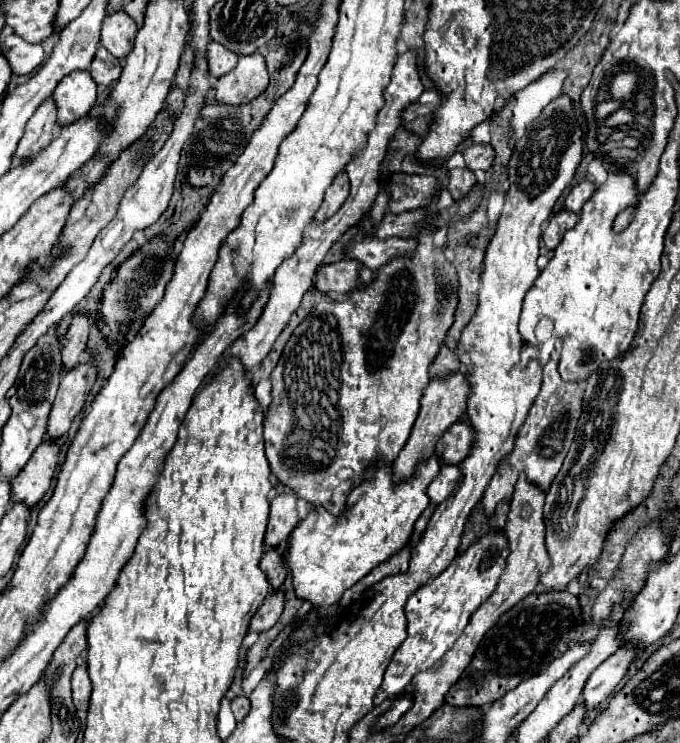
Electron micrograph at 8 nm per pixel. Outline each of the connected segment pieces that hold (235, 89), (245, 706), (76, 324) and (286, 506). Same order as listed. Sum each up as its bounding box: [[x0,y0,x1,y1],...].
[[213,53,269,105],[231,697,249,721],[63,311,93,373],[267,493,299,545]]

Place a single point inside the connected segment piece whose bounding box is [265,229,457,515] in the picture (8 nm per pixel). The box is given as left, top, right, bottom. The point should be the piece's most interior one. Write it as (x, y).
(347, 388)

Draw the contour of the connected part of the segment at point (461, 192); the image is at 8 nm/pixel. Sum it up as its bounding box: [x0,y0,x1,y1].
[445,167,477,201]

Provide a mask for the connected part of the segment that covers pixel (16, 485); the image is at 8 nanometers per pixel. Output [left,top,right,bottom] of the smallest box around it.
[13,437,61,507]

